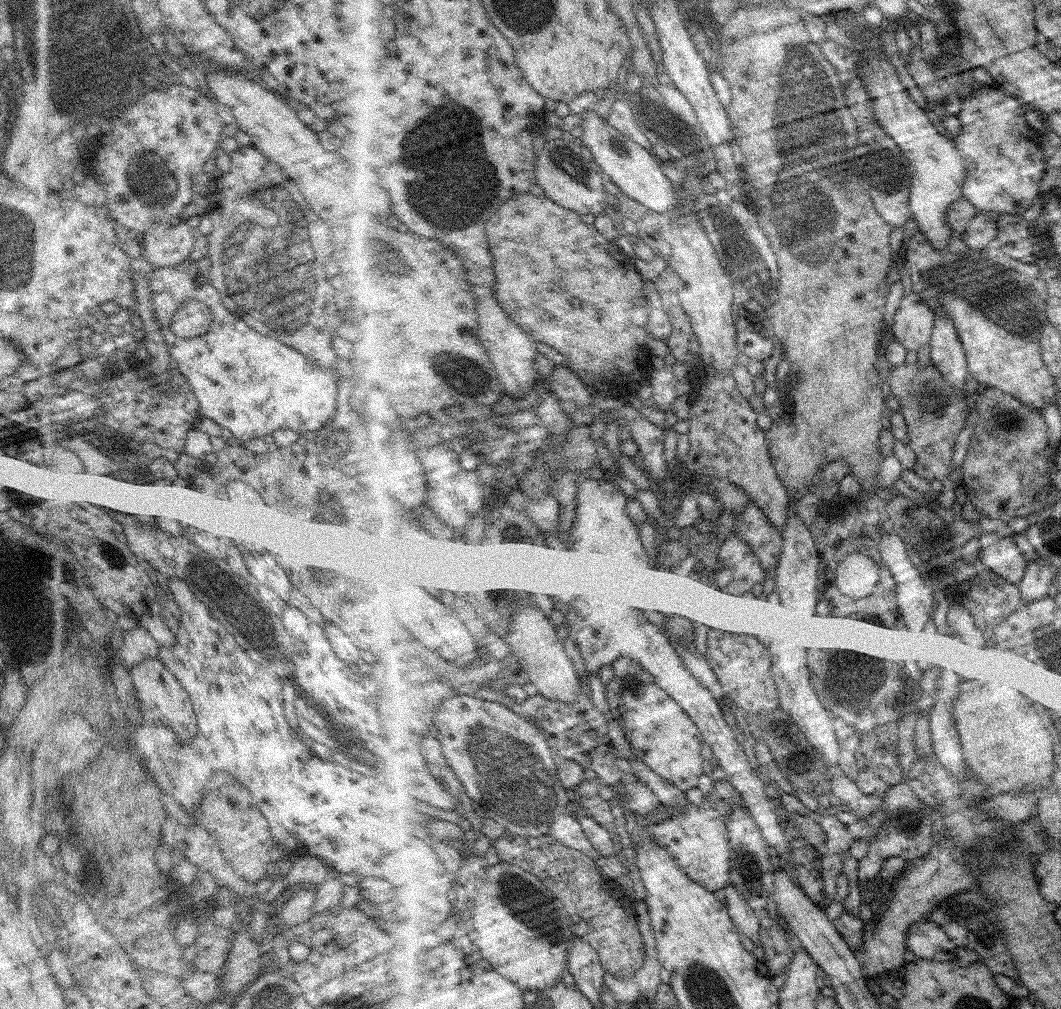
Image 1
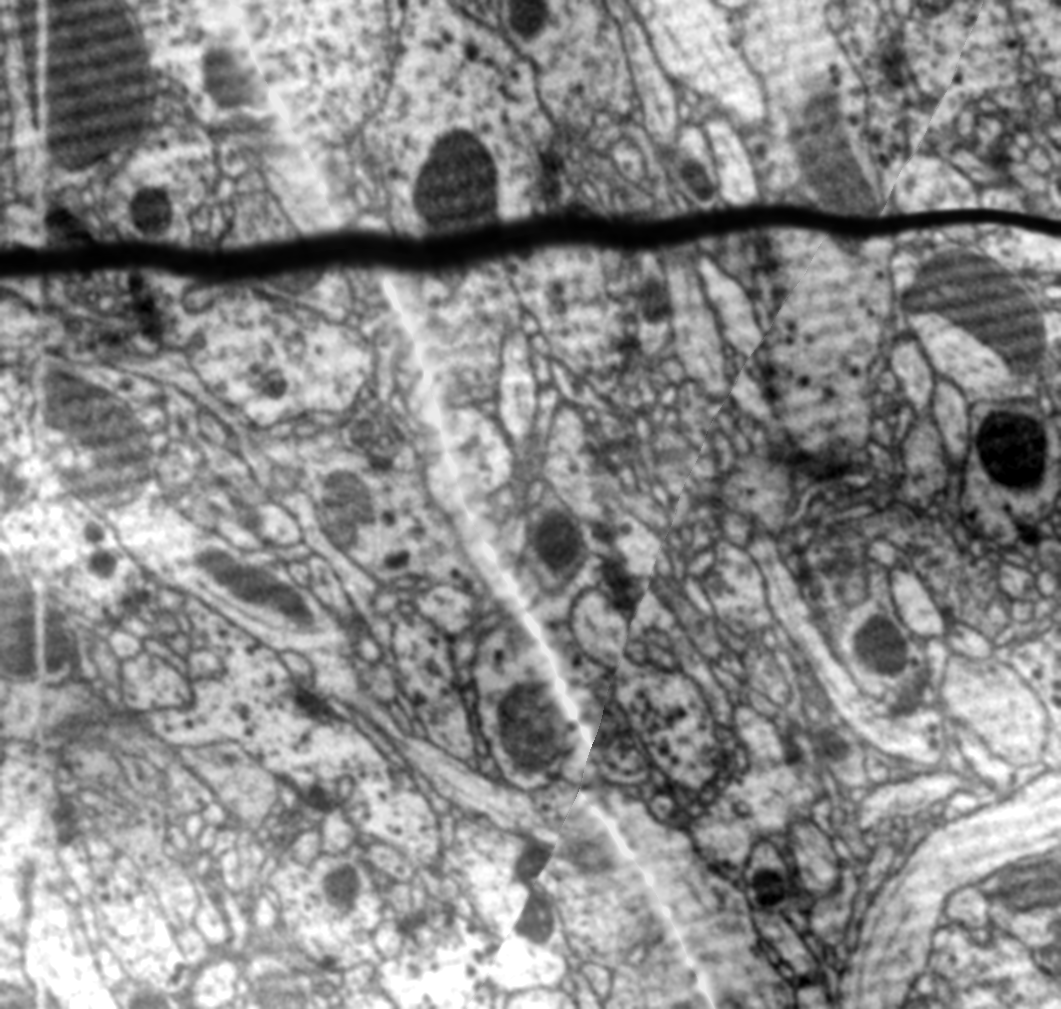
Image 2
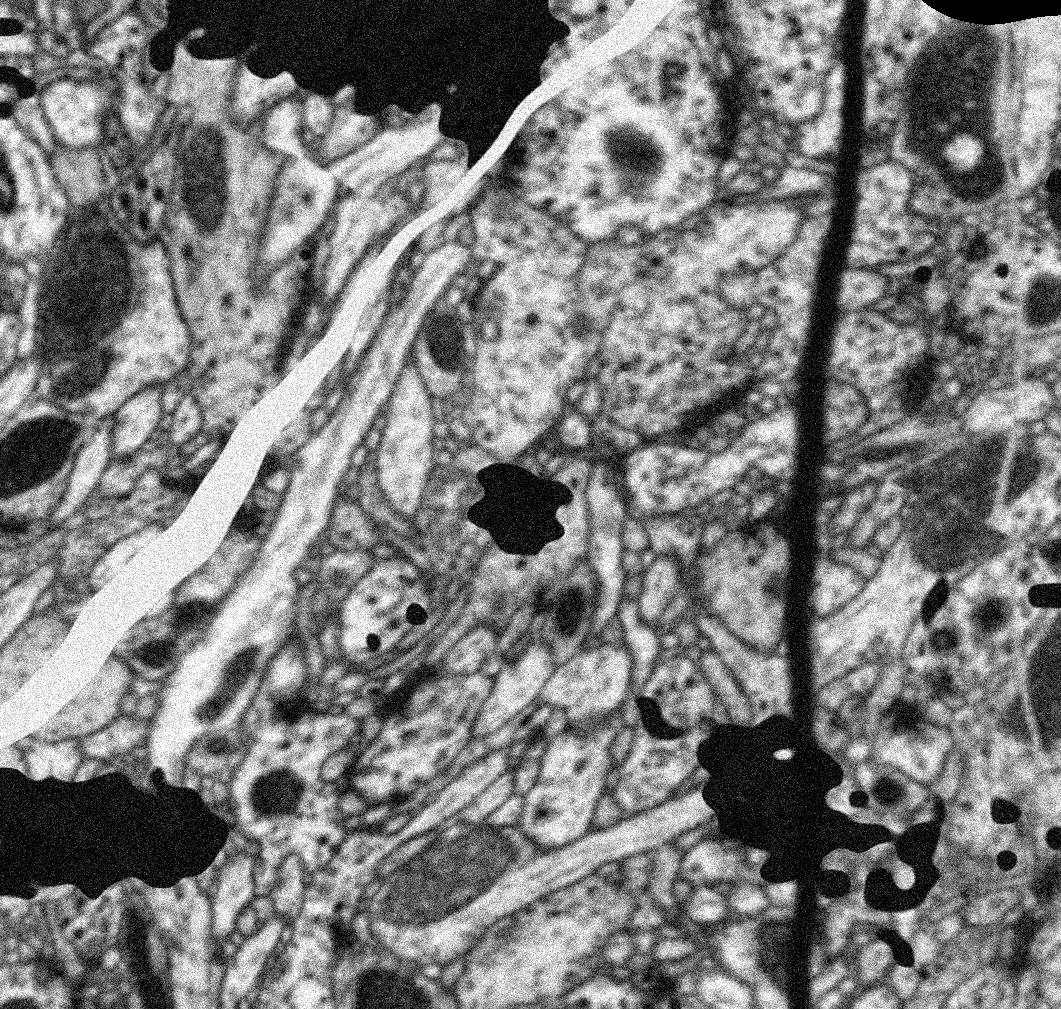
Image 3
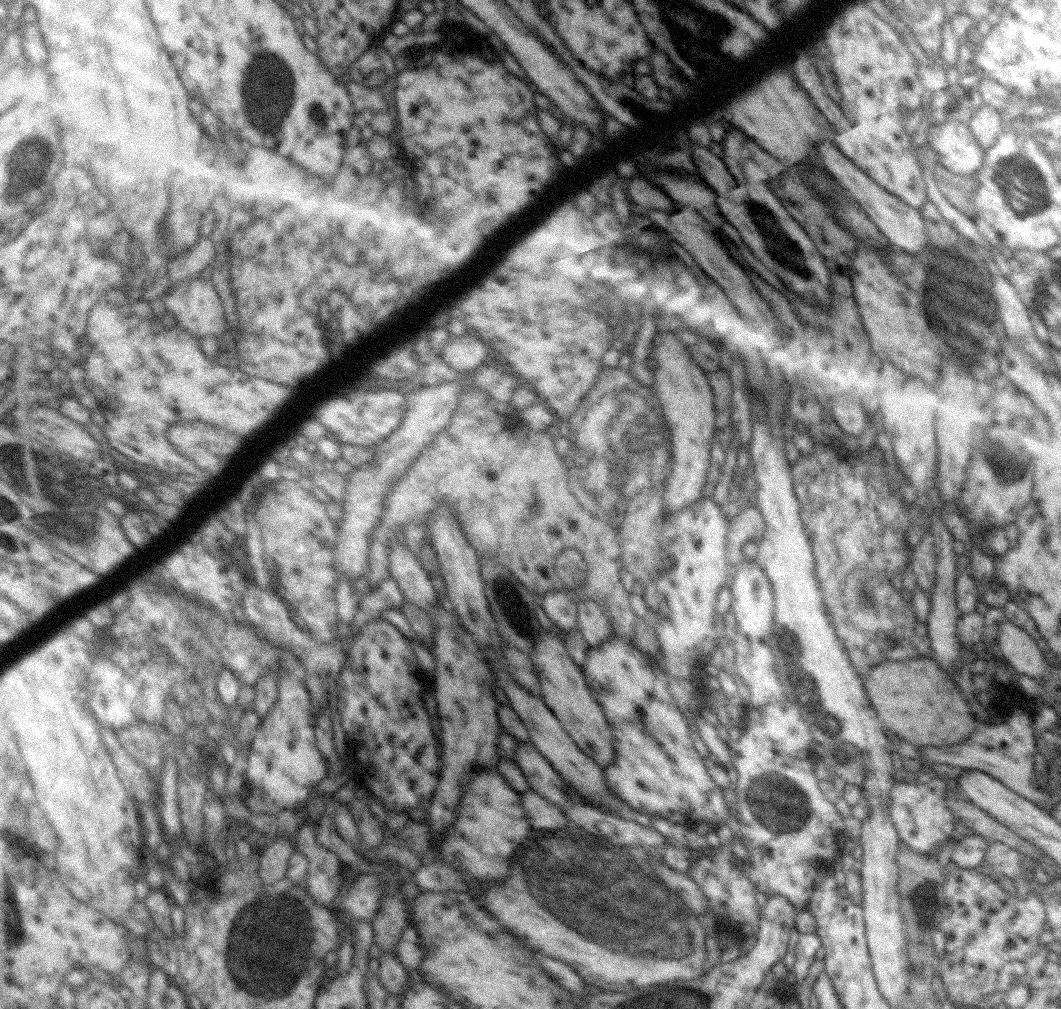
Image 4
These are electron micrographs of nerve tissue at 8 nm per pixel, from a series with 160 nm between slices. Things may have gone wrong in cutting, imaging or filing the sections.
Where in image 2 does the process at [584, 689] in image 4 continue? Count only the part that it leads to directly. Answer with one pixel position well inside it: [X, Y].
[598, 627]

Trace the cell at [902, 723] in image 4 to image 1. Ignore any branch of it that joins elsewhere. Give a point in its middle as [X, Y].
[1001, 741]

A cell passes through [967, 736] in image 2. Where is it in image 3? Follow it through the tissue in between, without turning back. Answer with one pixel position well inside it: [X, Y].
[50, 765]

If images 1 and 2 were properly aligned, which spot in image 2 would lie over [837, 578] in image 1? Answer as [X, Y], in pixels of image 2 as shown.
[832, 595]

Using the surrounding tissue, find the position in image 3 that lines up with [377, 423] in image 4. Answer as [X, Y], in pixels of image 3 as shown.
[653, 474]

